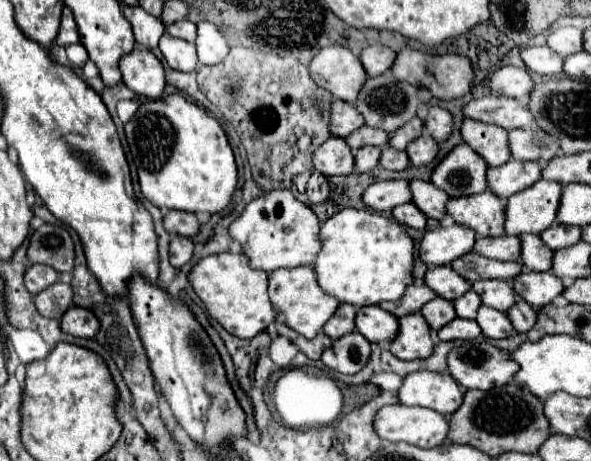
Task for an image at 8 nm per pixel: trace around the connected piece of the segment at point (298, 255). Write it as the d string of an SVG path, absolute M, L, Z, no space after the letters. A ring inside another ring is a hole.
M286 188L272 190L252 200L244 212L230 224L228 234L242 246L242 254L248 258L250 268L274 272L278 268L296 268L314 264L314 254L318 252L320 222L318 216L294 198Z

